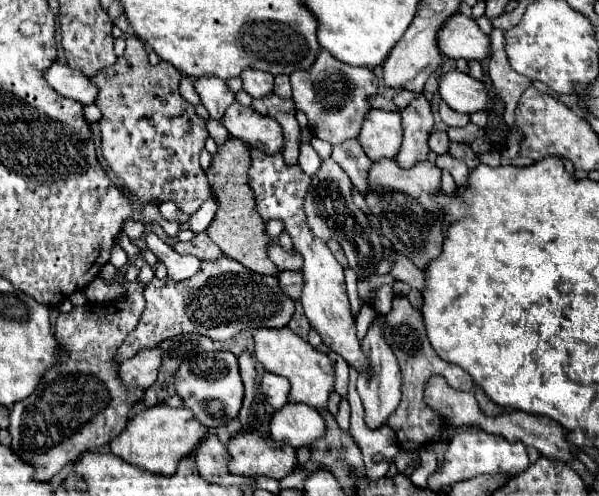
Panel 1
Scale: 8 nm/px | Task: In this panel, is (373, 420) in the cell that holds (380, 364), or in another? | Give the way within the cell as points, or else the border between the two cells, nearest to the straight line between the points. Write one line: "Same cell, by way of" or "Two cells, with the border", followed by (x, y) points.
Same cell, by way of (374, 392)

